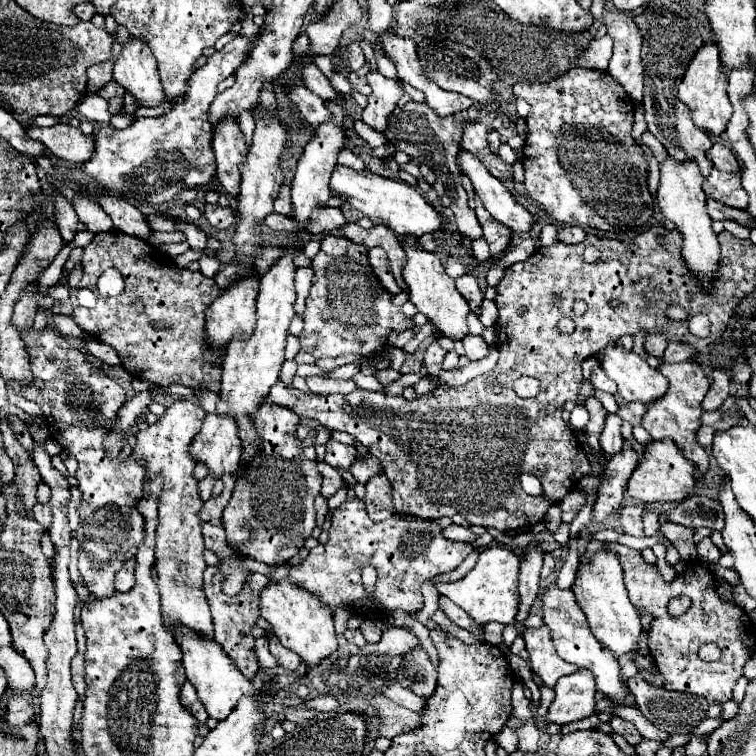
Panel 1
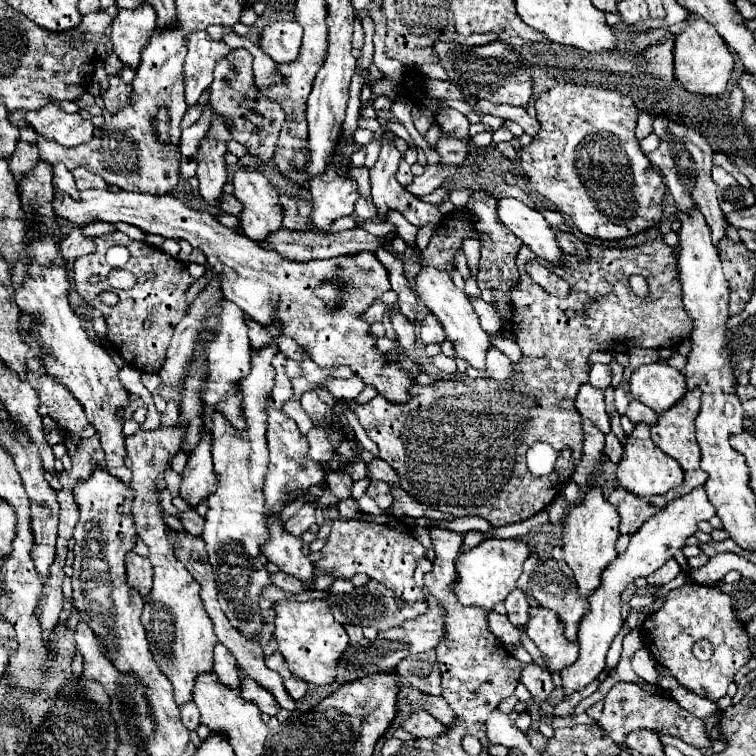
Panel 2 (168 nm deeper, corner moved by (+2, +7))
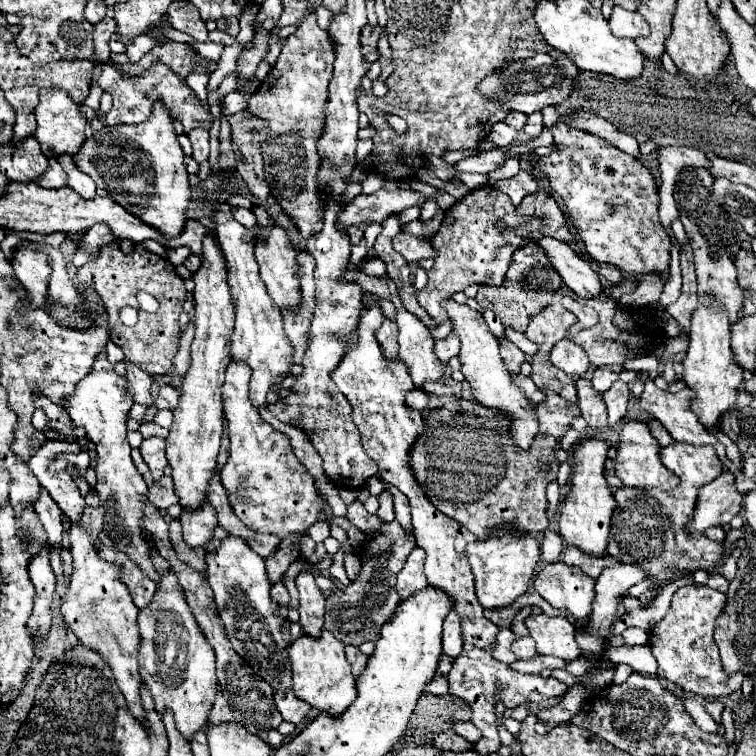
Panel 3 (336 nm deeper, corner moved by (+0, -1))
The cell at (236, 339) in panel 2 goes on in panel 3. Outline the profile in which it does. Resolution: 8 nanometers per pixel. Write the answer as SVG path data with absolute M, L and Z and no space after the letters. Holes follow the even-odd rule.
M232 360L226 368L226 382L222 386L222 404L224 404L224 418L228 422L228 436L230 436L230 460L222 468L222 484L228 492L230 504L234 514L254 532L270 532L280 538L292 534L292 532L306 532L316 520L320 512L330 512L326 500L320 498L314 486L314 478L308 474L308 470L296 460L290 440L274 430L268 422L262 420L256 408L252 408L248 398L248 380L250 380L250 368L244 362Z

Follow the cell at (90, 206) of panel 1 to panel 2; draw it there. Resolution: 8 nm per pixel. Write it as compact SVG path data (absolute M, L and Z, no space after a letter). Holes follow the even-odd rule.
M56 164L52 184L54 184L56 188L60 188L60 190L68 192L72 198L78 198L78 188L76 188L76 184L74 184L74 178L72 178L70 170L68 170L68 168L64 168L62 164Z

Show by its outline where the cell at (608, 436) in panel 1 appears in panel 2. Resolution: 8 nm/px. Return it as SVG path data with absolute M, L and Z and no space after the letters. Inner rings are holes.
M610 432L610 434L606 434L606 444L604 444L604 452L606 452L606 456L608 456L608 460L610 462L618 462L620 458L622 458L622 444L618 442L618 438Z

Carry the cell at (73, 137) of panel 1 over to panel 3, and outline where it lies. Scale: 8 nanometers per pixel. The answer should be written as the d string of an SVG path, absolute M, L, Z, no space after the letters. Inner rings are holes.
M40 90L40 104L36 106L36 122L38 128L34 132L36 140L42 146L42 152L48 158L62 156L62 154L76 154L86 140L86 116L78 110L78 106L66 96L66 92L60 90Z

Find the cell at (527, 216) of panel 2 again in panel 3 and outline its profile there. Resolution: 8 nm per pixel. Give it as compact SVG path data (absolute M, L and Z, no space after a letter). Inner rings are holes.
M542 236L538 246L544 250L548 262L560 274L562 282L582 298L592 298L602 292L602 284L598 272L590 268L566 242L552 240L550 236Z

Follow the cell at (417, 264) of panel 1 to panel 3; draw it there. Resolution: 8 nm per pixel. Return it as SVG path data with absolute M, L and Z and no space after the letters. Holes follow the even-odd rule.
M448 298L444 304L444 310L452 322L452 330L456 332L456 336L460 338L460 372L466 376L466 380L472 386L472 394L478 402L482 402L488 408L498 408L508 412L508 416L512 418L512 436L516 440L516 444L520 448L528 448L538 432L538 420L534 416L534 406L528 402L528 398L524 396L524 392L512 382L502 358L500 358L500 350L498 350L498 340L494 338L494 334L488 330L484 318L480 312L472 310L466 304L458 304L454 298Z

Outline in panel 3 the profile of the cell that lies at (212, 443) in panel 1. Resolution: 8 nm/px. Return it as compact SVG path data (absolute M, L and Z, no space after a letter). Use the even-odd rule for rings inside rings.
M204 500L200 508L196 508L194 512L184 510L180 516L180 524L182 524L182 532L184 532L184 540L190 546L200 546L206 552L210 552L210 548L214 548L210 544L212 538L212 530L216 526L216 510L214 506Z

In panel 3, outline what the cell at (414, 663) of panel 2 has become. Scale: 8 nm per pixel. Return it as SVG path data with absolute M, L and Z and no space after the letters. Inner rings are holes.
M436 672L434 678L426 684L424 690L430 692L430 694L436 694L436 696L444 696L448 692L448 678L446 678L446 674Z

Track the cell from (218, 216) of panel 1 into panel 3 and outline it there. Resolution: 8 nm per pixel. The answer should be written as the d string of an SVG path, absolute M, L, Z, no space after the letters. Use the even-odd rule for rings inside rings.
M232 208L232 214L234 218L244 226L244 228L252 228L256 224L256 216L252 214L252 210L246 210L246 208Z

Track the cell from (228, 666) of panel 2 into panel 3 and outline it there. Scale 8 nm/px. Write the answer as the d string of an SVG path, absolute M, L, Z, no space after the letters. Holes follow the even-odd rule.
M218 690L216 702L214 702L212 710L210 710L210 722L218 724L218 722L226 722L226 720L232 720L232 710L230 710L228 700L224 698L224 692Z

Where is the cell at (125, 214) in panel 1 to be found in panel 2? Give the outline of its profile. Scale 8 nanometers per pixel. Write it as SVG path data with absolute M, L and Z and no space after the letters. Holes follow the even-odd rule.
M74 168L72 174L74 174L74 180L76 180L78 190L88 190L88 188L102 188L102 190L106 190L106 186L108 186L100 176L90 174L84 168Z

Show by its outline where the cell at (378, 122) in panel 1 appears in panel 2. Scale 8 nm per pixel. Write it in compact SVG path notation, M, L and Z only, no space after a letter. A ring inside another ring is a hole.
M384 138L384 146L382 146L382 150L380 150L380 158L378 158L376 166L374 166L372 172L370 172L372 202L374 202L376 208L378 208L378 218L380 218L380 220L386 220L388 212L390 212L390 210L396 210L396 212L400 212L400 214L402 214L410 224L414 224L414 226L424 226L424 224L428 224L428 222L440 224L440 220L442 220L440 210L438 210L436 206L432 206L432 204L426 204L426 202L422 202L422 200L416 200L416 196L412 196L412 194L410 194L404 186L400 186L398 180L394 178L400 160L402 160L402 154L392 146L390 138Z

